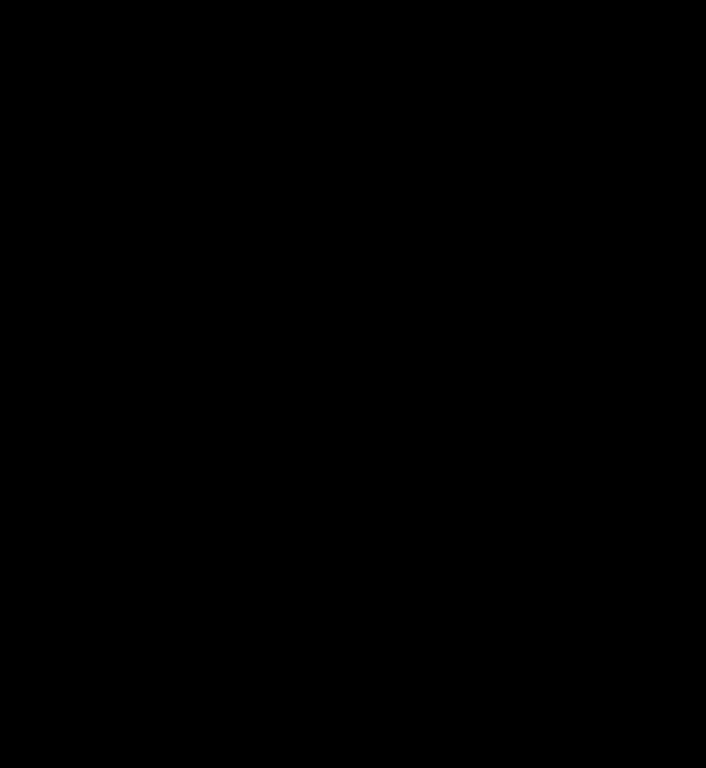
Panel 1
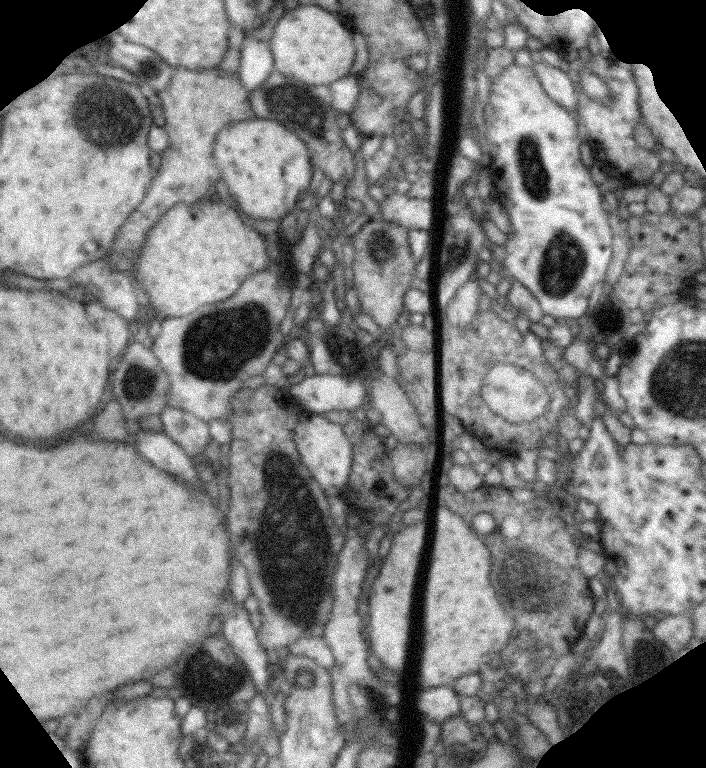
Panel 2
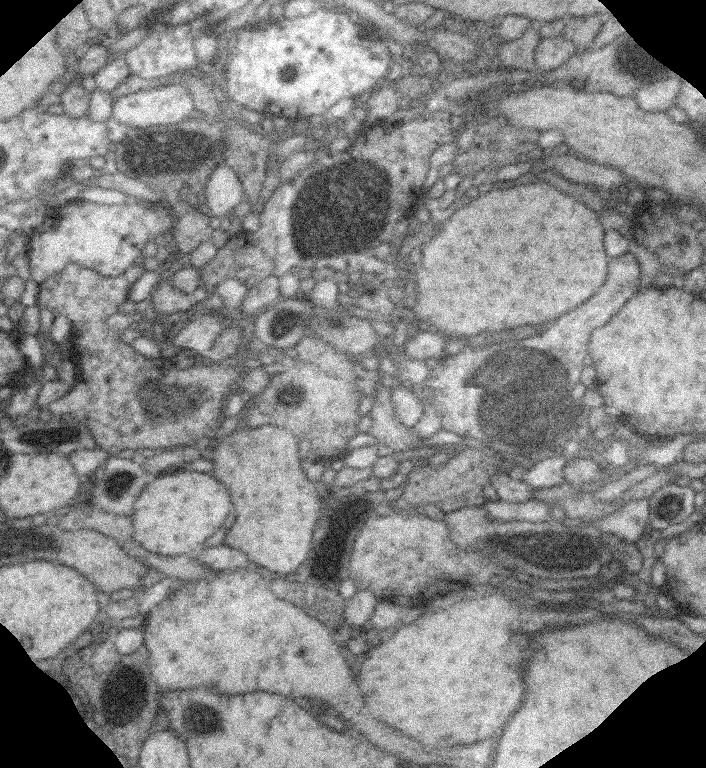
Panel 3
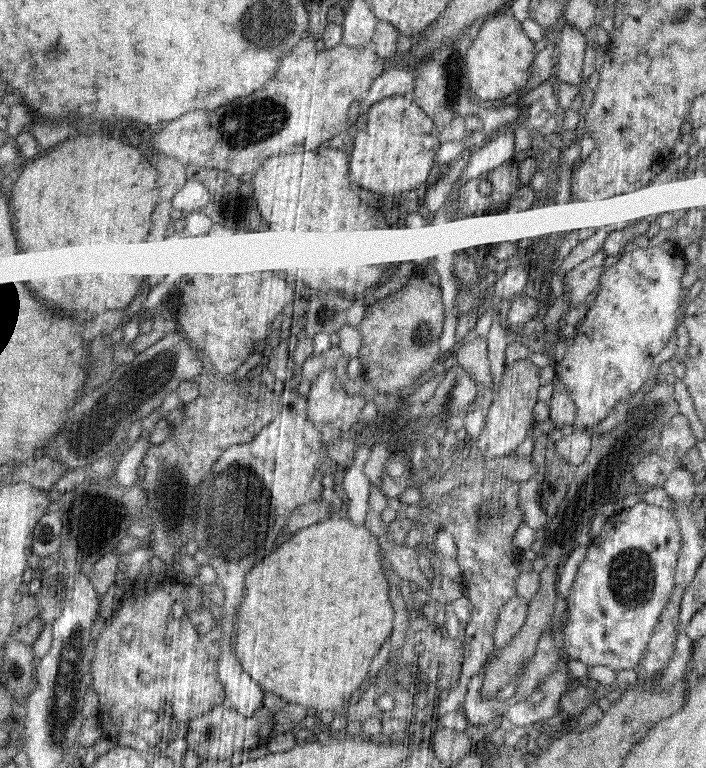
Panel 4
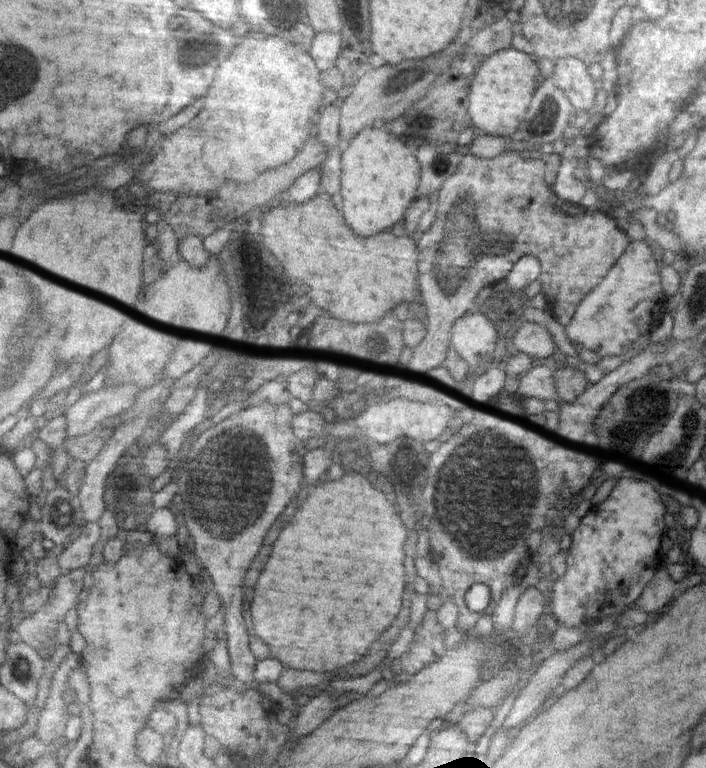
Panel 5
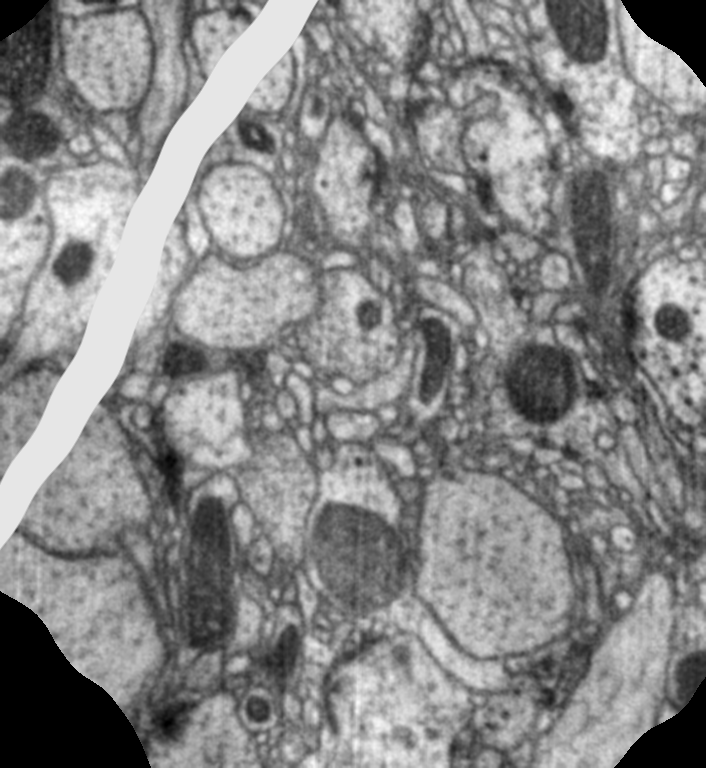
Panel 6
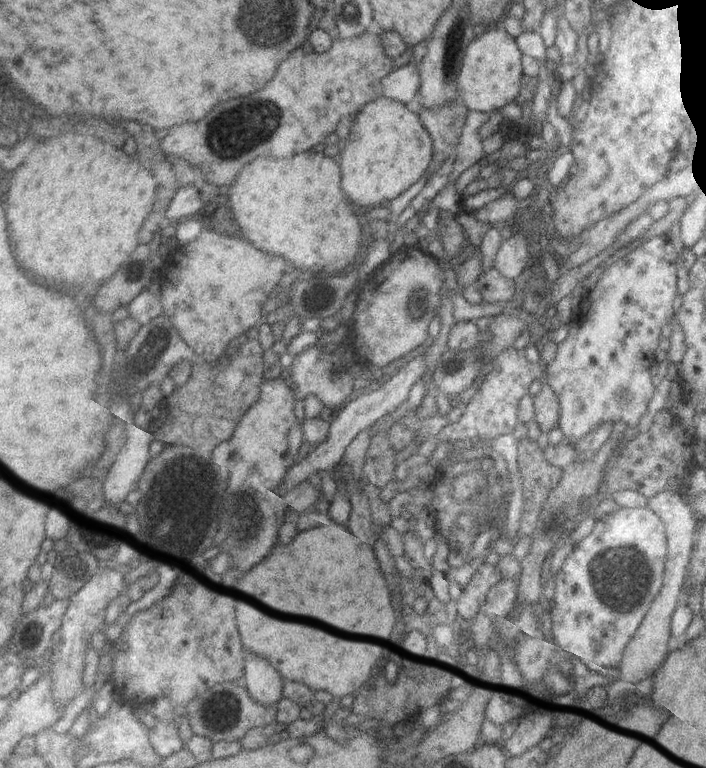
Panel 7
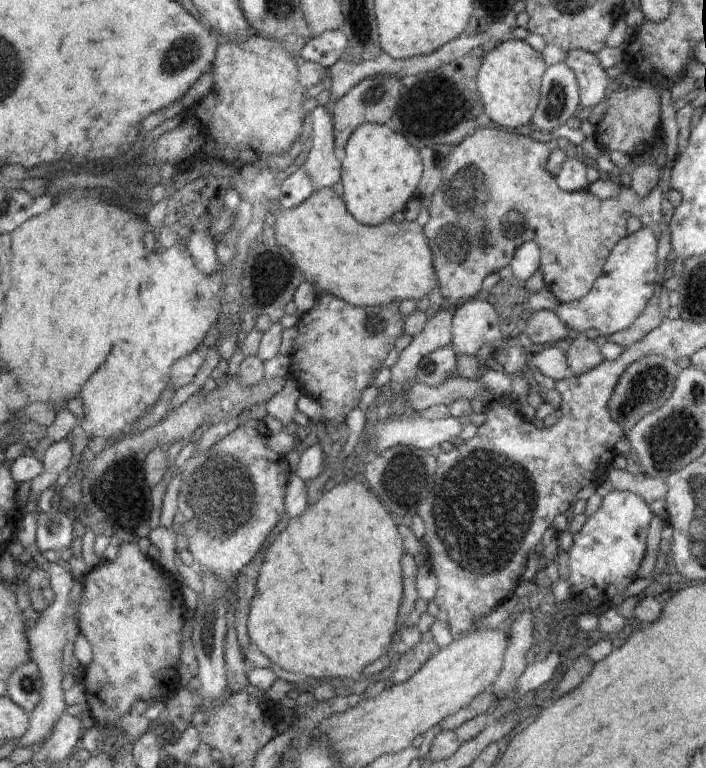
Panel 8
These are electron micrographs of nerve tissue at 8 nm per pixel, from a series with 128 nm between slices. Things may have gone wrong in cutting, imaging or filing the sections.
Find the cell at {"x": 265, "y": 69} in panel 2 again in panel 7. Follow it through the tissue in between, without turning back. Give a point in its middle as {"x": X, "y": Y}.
{"x": 403, "y": 85}

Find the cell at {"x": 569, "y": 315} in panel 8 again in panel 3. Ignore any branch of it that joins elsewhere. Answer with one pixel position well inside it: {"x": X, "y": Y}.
{"x": 108, "y": 239}

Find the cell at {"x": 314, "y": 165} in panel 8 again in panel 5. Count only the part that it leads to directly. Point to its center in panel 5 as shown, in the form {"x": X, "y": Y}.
{"x": 329, "y": 123}

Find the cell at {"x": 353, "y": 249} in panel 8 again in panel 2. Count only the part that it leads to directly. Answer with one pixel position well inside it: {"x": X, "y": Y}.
{"x": 201, "y": 255}

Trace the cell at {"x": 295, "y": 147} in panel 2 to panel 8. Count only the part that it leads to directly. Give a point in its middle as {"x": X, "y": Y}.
{"x": 380, "y": 170}

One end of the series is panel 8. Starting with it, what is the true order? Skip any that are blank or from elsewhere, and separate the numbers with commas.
8, 5, 3, 6, 4, 7, 2

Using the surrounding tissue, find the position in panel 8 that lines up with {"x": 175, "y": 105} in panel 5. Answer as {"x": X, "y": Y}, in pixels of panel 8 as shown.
{"x": 178, "y": 98}

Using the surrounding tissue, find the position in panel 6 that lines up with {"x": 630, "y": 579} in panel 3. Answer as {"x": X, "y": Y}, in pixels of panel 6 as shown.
{"x": 184, "y": 666}

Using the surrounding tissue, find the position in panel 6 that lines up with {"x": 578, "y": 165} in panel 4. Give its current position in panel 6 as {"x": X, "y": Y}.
{"x": 379, "y": 84}

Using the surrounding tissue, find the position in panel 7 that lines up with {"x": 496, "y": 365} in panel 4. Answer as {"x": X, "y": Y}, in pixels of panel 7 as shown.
{"x": 482, "y": 355}

